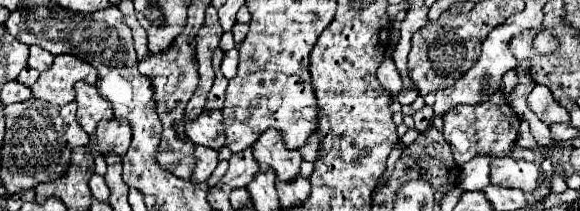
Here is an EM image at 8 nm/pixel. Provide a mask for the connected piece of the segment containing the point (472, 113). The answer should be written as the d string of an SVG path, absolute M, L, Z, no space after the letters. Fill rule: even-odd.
M502 92L492 94L488 102L482 102L476 106L454 106L454 110L448 110L442 120L444 120L442 134L444 134L446 142L450 144L454 162L458 166L472 160L478 154L510 156L518 130L520 130L520 118L514 114L514 110L510 108L510 104Z

